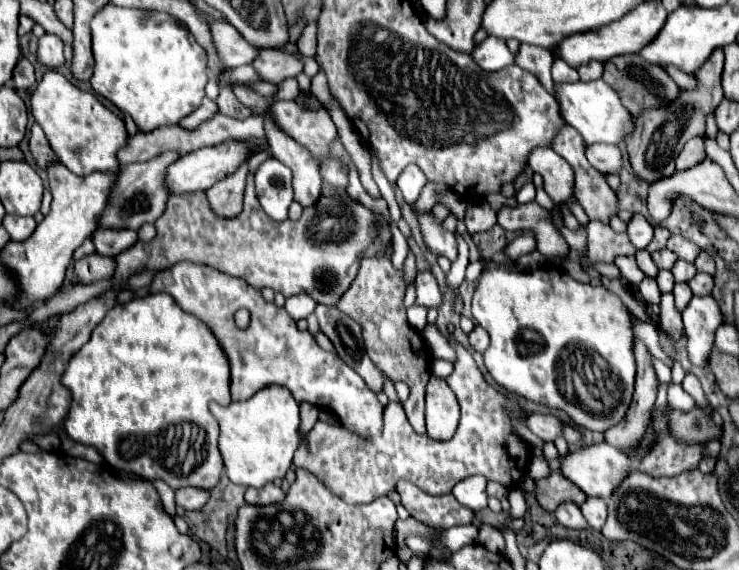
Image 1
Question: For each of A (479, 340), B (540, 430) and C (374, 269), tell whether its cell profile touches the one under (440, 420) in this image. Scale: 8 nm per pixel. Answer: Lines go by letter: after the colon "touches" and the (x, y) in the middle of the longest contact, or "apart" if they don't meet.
A: apart
B: apart
C: touches (425, 405)

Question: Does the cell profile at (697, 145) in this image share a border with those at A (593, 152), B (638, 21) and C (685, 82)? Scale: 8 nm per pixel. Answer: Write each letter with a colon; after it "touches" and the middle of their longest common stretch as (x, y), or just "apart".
A: apart
B: apart
C: apart

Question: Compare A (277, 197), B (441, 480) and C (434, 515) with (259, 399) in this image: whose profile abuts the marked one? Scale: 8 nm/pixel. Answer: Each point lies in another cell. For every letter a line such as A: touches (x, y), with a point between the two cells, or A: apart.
A: apart
B: touches (295, 451)
C: apart

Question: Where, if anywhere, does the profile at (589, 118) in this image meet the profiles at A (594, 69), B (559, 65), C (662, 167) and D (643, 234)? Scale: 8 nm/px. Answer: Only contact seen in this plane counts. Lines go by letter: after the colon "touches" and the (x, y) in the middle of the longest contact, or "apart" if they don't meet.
A: touches (590, 80)
B: touches (567, 82)
C: touches (632, 128)
D: apart

